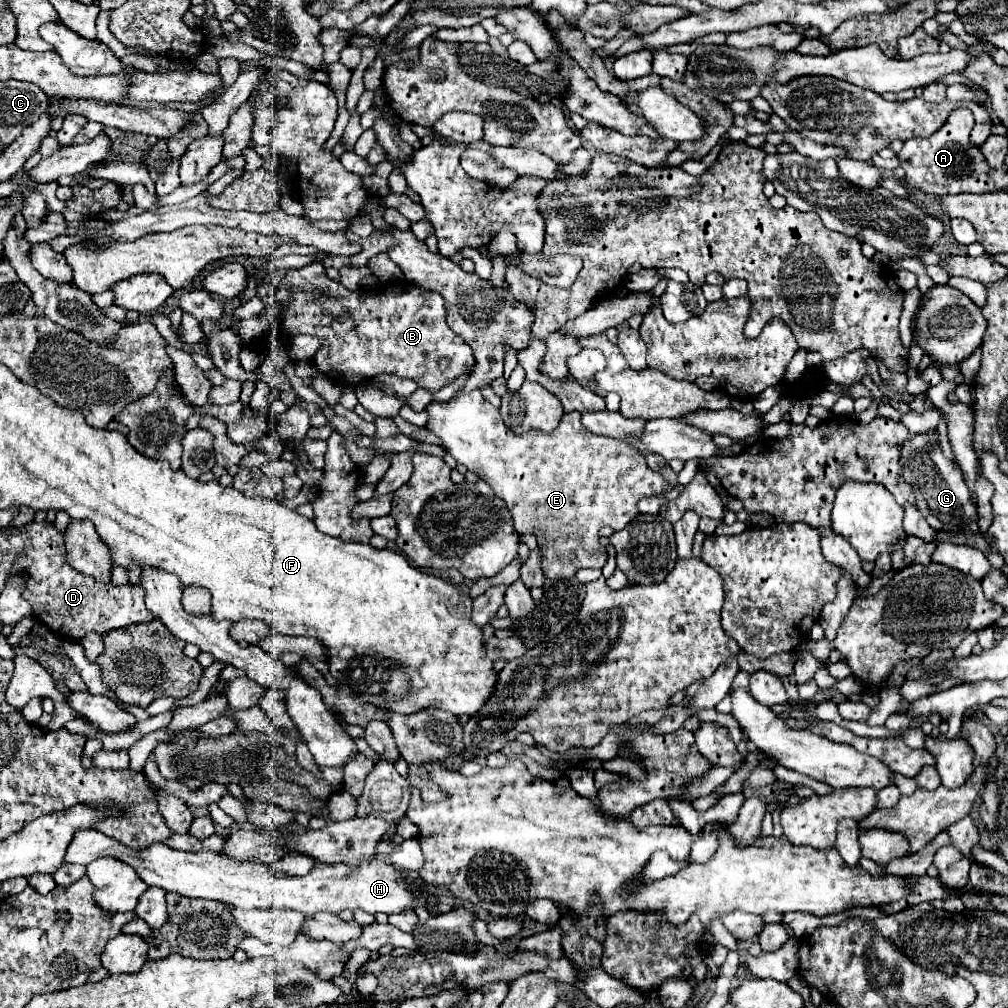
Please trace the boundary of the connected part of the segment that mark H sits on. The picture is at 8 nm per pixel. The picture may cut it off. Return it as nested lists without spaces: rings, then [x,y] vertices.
[[[95,829],[89,831],[77,831],[71,847],[67,849],[65,861],[67,863],[79,863],[79,865],[89,865],[91,861],[99,857],[117,857],[125,863],[129,863],[135,871],[139,871],[139,877],[149,885],[149,887],[161,887],[165,891],[175,891],[185,897],[201,897],[201,899],[215,899],[229,903],[239,909],[293,909],[303,915],[313,915],[319,911],[329,911],[329,913],[341,913],[345,909],[363,909],[367,913],[399,913],[407,907],[413,907],[415,897],[423,897],[421,893],[409,893],[409,887],[415,887],[413,879],[401,871],[397,871],[393,865],[387,865],[381,859],[373,859],[369,863],[363,863],[359,867],[349,867],[349,865],[327,865],[327,863],[317,863],[315,869],[305,875],[305,877],[277,877],[273,875],[273,869],[269,863],[237,863],[237,859],[227,859],[227,855],[219,855],[213,851],[199,851],[199,853],[189,853],[189,851],[177,851],[167,847],[165,843],[155,843],[149,849],[143,851],[131,851],[127,845],[119,843],[117,839],[111,839]]]

